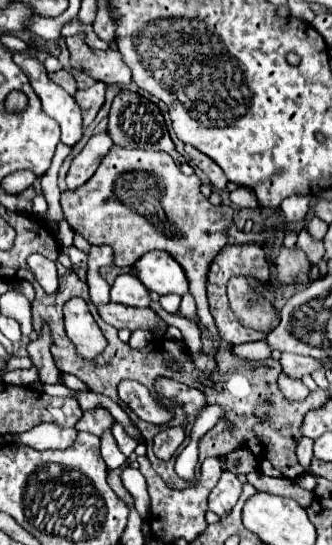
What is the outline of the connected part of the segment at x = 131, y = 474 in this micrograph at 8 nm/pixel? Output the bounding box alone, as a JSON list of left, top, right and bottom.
[120,469,150,519]

